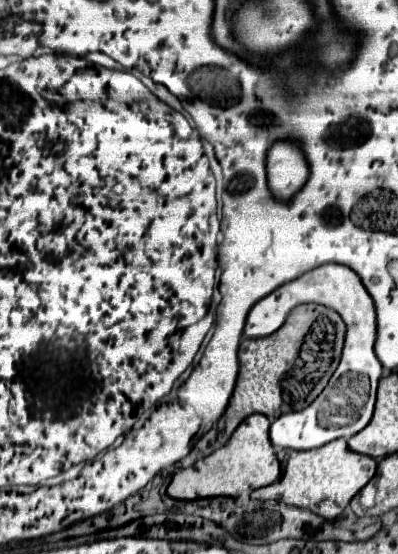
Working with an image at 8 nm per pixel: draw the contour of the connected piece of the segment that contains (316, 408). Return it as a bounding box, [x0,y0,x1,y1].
[244,263,382,451]

